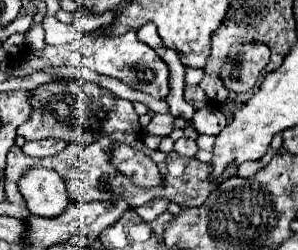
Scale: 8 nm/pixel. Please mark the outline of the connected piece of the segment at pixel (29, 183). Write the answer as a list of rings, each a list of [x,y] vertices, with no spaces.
[[[49,168],[27,170],[19,180],[19,188],[27,202],[27,210],[41,218],[55,218],[69,204],[63,180]]]

